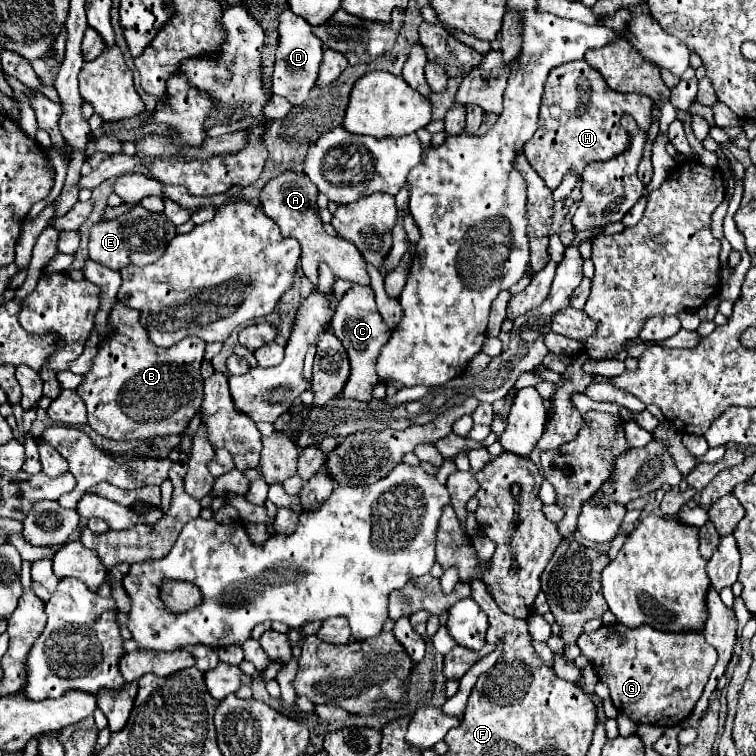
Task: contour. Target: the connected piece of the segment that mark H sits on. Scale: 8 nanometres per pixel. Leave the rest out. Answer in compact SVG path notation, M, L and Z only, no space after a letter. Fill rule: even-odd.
M572 61L572 63L564 63L560 67L554 67L552 73L548 75L546 83L544 83L544 95L542 95L542 105L540 105L540 123L538 123L538 131L536 135L524 145L524 155L530 161L532 169L544 179L544 183L550 189L556 189L562 183L564 173L568 173L570 169L574 169L576 173L582 173L582 169L592 163L592 161L608 161L614 155L618 155L620 151L624 151L624 147L628 147L628 133L622 129L620 119L622 115L632 115L636 119L636 123L640 127L650 129L652 125L652 99L638 95L638 93L618 93L612 91L606 83L604 77L590 67L586 61Z

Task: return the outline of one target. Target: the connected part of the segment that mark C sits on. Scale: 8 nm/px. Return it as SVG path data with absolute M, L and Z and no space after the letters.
M352 285L340 299L330 327L332 327L334 335L344 343L348 357L350 357L350 379L342 393L346 397L368 401L372 397L372 387L378 383L376 359L378 359L382 347L388 343L390 333L392 333L392 329L382 321L378 309L376 309L376 297L374 297L372 287Z

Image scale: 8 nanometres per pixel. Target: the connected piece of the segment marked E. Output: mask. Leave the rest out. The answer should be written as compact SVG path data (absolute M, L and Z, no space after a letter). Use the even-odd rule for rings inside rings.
M134 207L130 209L128 213L116 217L116 219L104 219L100 223L96 223L90 231L90 243L88 243L88 253L90 253L90 259L108 267L108 269L114 269L114 271L120 271L124 269L126 265L130 265L130 255L132 251L148 251L148 253L154 253L158 251L164 253L168 241L176 235L176 227L174 223L164 215L164 213L152 213L144 207Z

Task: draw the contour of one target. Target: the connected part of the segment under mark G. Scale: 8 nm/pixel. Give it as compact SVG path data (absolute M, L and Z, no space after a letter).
M614 623L594 633L582 633L578 647L598 671L600 681L608 685L610 699L620 713L626 713L634 723L662 727L680 725L688 719L716 665L714 647L696 631L664 633L648 625L630 629Z

